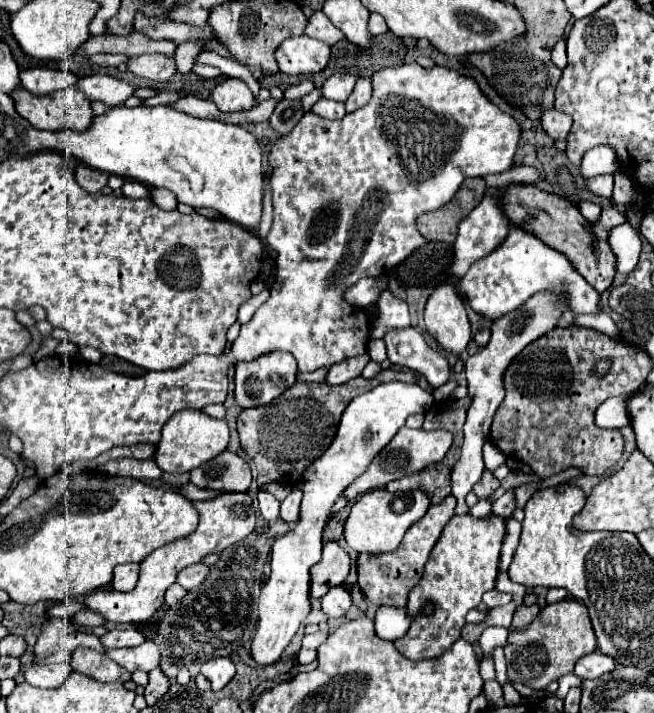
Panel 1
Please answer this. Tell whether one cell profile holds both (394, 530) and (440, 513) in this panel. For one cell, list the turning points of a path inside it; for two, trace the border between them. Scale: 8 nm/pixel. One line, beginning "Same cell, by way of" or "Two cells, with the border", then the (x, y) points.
Two cells, with the border (359, 554), (377, 555), (391, 553), (393, 550), (398, 549), (407, 530), (415, 522), (423, 518), (430, 505)

